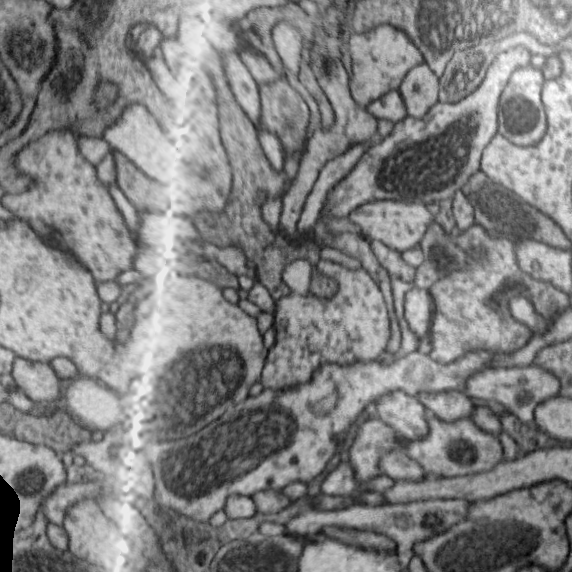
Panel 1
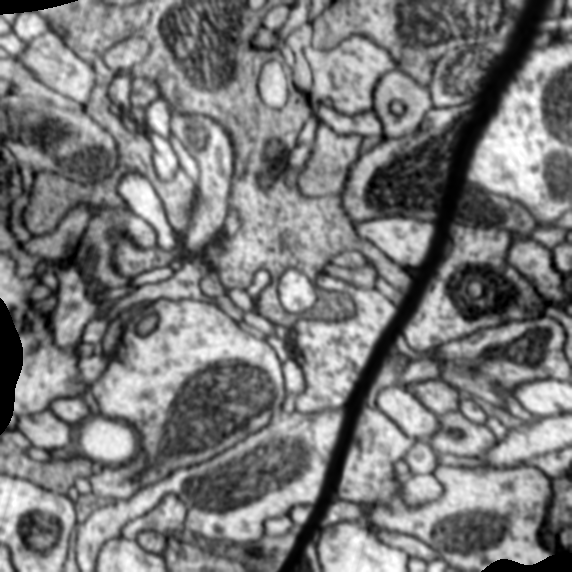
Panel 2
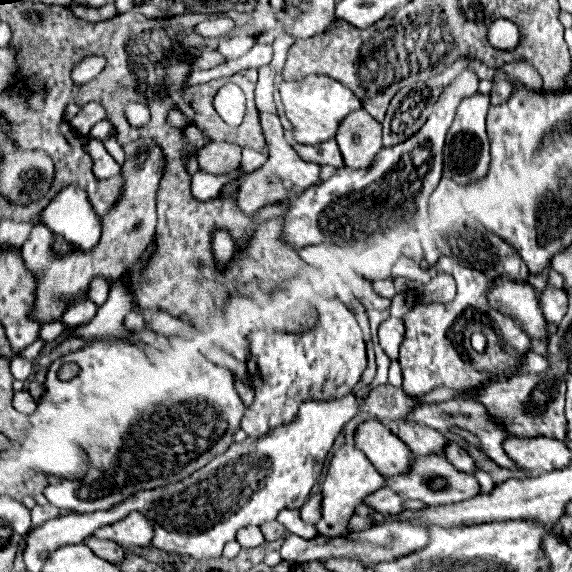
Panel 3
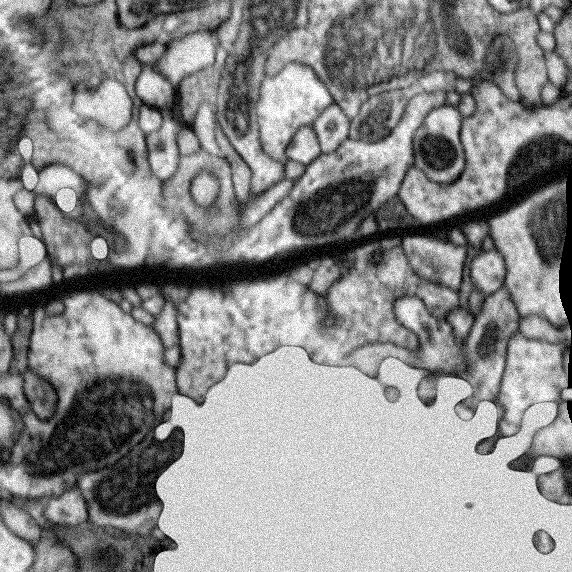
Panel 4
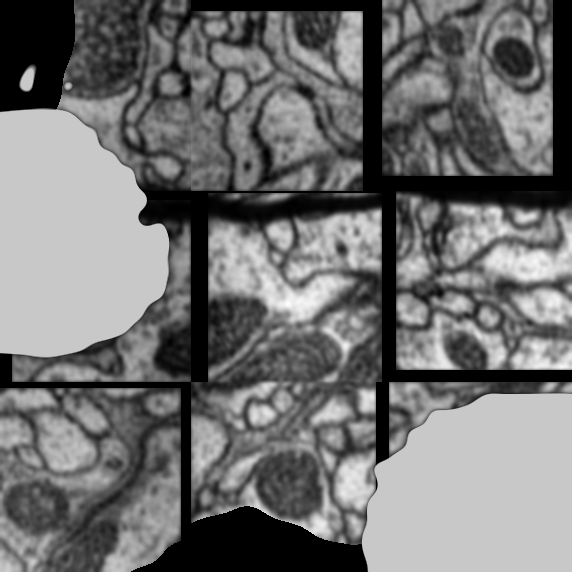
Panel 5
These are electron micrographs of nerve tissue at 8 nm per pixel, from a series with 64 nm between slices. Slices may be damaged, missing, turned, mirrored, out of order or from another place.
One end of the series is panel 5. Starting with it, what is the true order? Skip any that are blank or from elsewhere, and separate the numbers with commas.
5, 4, 1, 3, 2

